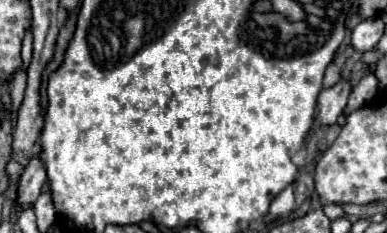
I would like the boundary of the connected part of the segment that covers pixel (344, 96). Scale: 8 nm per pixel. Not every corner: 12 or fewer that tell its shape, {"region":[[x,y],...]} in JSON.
{"region":[[340,79],[318,97],[318,123],[336,123],[352,85]]}

